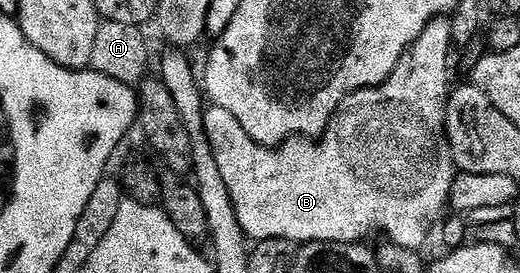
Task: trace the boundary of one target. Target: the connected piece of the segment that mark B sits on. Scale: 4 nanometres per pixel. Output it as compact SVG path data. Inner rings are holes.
M449 19L433 20L422 31L420 38L416 38L413 46L403 54L396 70L392 70L392 74L385 82L374 88L361 88L359 92L353 92L352 95L344 98L344 102L336 110L336 114L331 118L329 126L319 140L291 138L277 148L266 148L263 144L258 144L252 138L248 138L248 134L244 134L244 126L240 126L240 122L236 122L236 118L232 118L232 114L228 114L228 110L213 106L207 107L205 109L206 117L204 118L206 137L212 146L212 154L216 157L216 166L224 177L224 186L228 186L228 194L232 198L236 218L240 218L240 226L244 226L247 237L254 242L268 238L284 238L285 240L293 240L299 246L312 244L315 240L357 244L365 241L367 239L365 236L370 231L374 231L383 232L386 235L385 239L396 246L422 250L422 247L426 244L426 239L430 236L430 231L434 228L434 223L436 223L436 228L439 221L443 219L442 211L447 211L450 203L450 191L456 175L452 150L446 137L446 99L452 91L450 84L452 64L451 61L449 64L448 61L442 60L442 48L451 47L451 44Z

